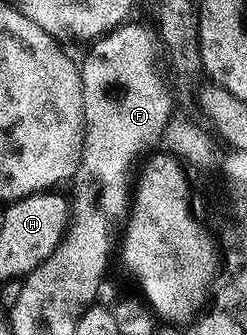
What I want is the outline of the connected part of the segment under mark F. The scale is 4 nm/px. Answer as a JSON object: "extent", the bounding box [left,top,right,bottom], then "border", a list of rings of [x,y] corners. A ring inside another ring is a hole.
{"extent":[79,21,175,192],"border":[[[126,21],[108,34],[101,35],[88,47],[89,55],[79,62],[85,101],[85,151],[81,154],[79,179],[81,178],[81,186],[85,192],[93,189],[93,182],[100,171],[121,172],[122,167],[126,167],[132,160],[140,163],[144,157],[142,155],[145,153],[148,155],[154,149],[152,146],[162,141],[169,118],[175,111],[174,91],[167,78],[165,83],[165,78],[157,67],[157,61],[160,58],[162,61],[163,58],[163,47],[159,41],[158,31],[154,27],[152,30],[141,22],[133,21]]]}

